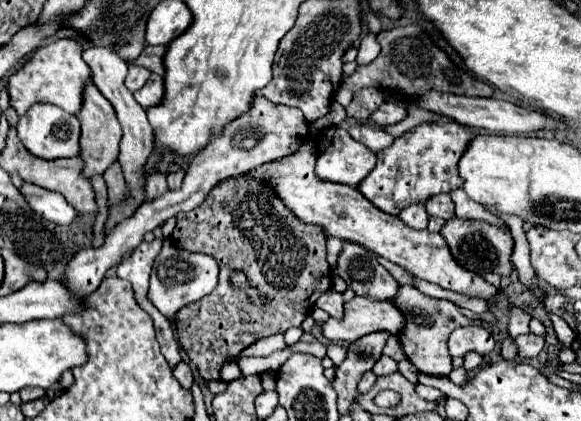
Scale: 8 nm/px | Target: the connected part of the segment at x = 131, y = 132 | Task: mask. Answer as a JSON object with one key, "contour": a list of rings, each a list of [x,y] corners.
{"contour":[[[96,46],[96,48],[88,48],[84,52],[84,62],[90,66],[92,70],[92,82],[94,86],[102,92],[102,96],[114,106],[116,110],[116,116],[122,124],[122,130],[124,130],[124,136],[122,136],[122,142],[120,142],[120,156],[118,156],[118,162],[124,170],[124,178],[126,178],[126,184],[128,184],[128,190],[132,194],[132,210],[110,210],[110,218],[108,218],[108,224],[106,224],[106,230],[110,230],[110,226],[114,226],[116,222],[120,222],[120,218],[126,218],[126,216],[132,216],[134,210],[144,202],[144,178],[142,178],[142,166],[146,164],[148,156],[152,154],[152,126],[148,124],[148,118],[146,118],[146,110],[134,100],[132,92],[126,90],[124,86],[124,78],[126,78],[126,72],[128,72],[128,64],[120,58],[120,54],[116,54],[116,46]]]}

